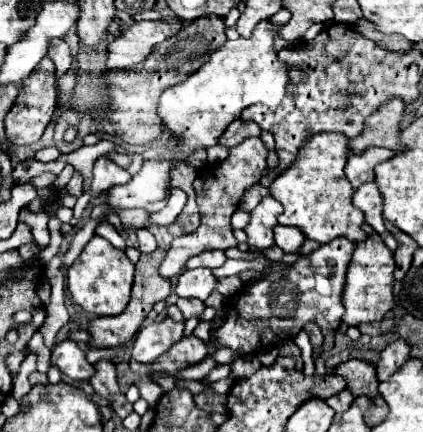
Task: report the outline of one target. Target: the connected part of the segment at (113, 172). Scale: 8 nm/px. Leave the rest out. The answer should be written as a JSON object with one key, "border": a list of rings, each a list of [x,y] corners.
{"border":[[[100,156],[94,164],[94,180],[92,180],[92,188],[90,194],[100,194],[106,192],[108,188],[116,186],[116,184],[126,184],[130,182],[132,176],[128,174],[128,170],[120,168],[118,164],[114,164],[110,158]]]}

